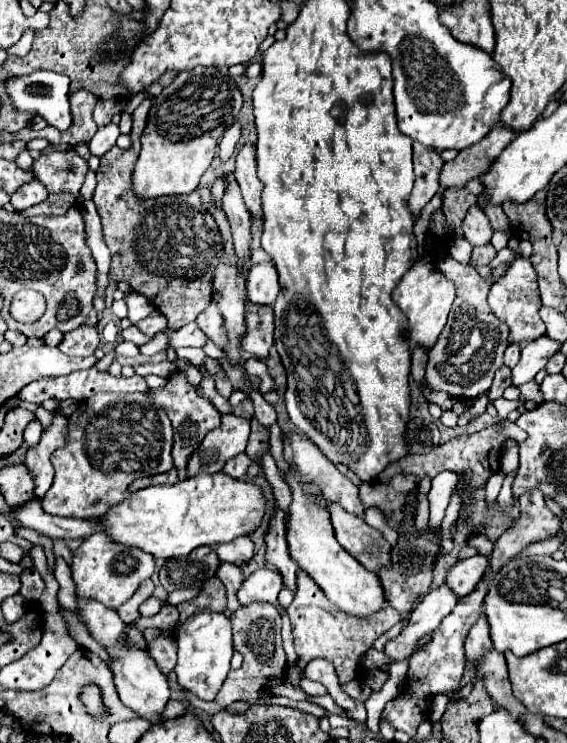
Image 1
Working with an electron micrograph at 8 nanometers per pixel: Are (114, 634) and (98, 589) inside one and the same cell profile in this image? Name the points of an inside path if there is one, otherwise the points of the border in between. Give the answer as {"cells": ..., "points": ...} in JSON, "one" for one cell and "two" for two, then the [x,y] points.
{"cells":"two","points":[[76,594],[87,599],[97,600],[99,603],[104,604],[104,606],[117,610]]}

